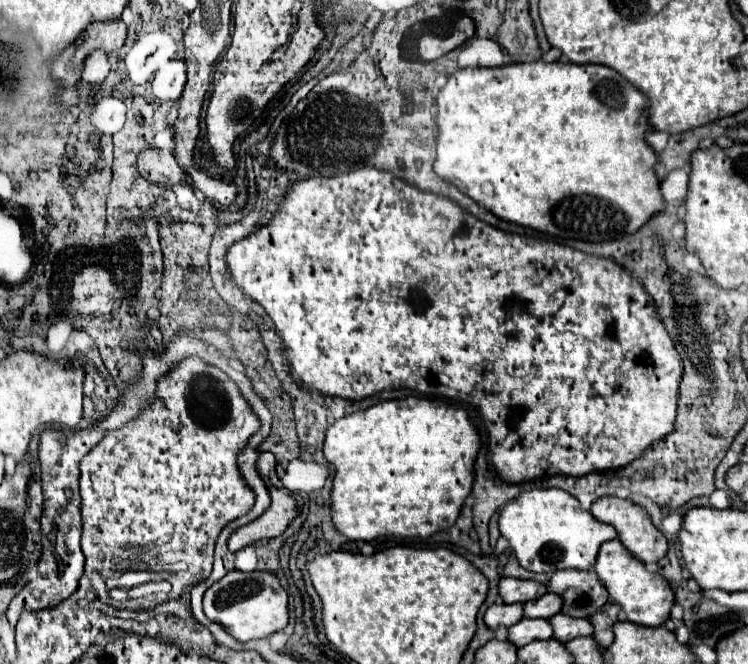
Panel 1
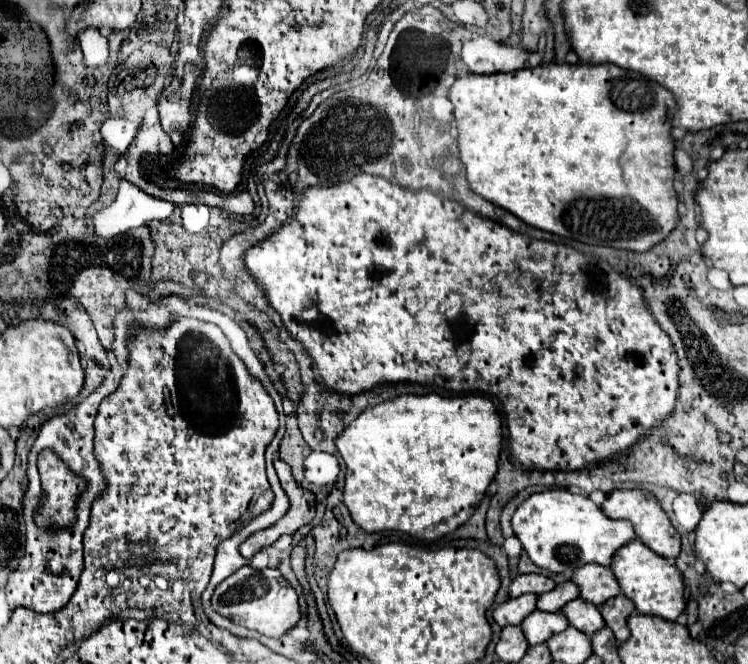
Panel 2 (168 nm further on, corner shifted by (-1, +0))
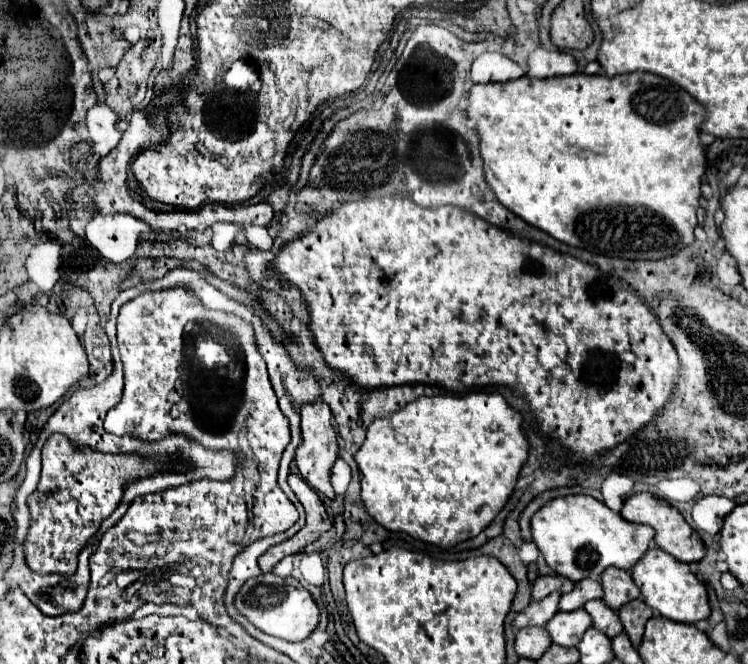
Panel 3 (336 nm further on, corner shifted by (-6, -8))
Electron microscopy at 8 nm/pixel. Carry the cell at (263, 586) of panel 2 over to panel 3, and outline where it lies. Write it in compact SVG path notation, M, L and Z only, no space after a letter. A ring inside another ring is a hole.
M260 574L256 578L250 578L244 582L240 592L234 598L236 610L246 616L258 630L288 640L288 642L300 642L308 638L308 634L316 628L320 620L318 606L314 604L308 590L304 590L298 582L290 582L288 578L280 578L274 574Z

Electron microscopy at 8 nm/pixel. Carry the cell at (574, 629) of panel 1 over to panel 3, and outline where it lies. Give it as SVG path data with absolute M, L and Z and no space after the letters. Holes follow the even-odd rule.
M590 600L590 602L586 602L584 610L592 618L592 628L596 628L598 632L606 634L608 638L614 638L616 634L622 632L622 624L618 620L618 614L614 610L610 610L610 608L606 608L602 604L602 600Z

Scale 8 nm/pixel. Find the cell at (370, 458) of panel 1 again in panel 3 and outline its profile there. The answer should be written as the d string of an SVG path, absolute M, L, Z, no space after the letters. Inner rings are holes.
M470 392L468 396L464 398L458 398L458 396L432 396L432 398L426 398L426 396L420 396L418 400L406 404L402 410L386 416L386 418L378 418L374 420L374 424L370 424L368 432L366 432L366 440L362 444L362 448L354 454L354 460L360 468L360 474L362 474L362 502L366 506L366 512L386 530L392 530L392 532L404 532L408 536L412 536L414 540L420 540L420 542L426 542L426 544L434 544L434 546L440 546L440 548L450 548L462 540L468 540L472 536L478 536L492 520L494 516L504 508L504 504L508 502L512 490L514 490L514 484L518 480L518 472L522 468L522 464L526 462L528 458L528 442L524 438L524 432L522 432L522 416L512 410L506 400L496 394L496 392Z

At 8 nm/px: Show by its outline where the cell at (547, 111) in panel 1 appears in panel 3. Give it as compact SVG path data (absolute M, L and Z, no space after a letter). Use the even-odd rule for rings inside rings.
M632 72L632 74L618 74L614 78L602 74L570 74L558 78L544 78L534 80L528 76L508 80L508 82L492 82L492 84L474 84L468 96L468 118L476 118L476 130L480 136L480 156L484 162L484 176L488 186L492 188L494 196L502 206L512 210L524 222L534 228L540 228L554 236L560 242L566 242L576 248L590 250L594 254L610 256L610 258L624 258L624 260L660 260L668 254L676 254L688 244L694 242L694 226L698 224L698 198L700 198L700 178L706 168L706 152L700 144L700 122L704 118L704 108L694 102L694 98L684 92L680 86L668 82L666 78L658 78L656 74L648 72Z

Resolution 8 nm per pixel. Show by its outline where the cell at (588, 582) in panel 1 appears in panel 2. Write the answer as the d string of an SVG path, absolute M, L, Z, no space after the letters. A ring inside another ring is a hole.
M585 564L583 568L575 570L573 582L579 584L581 598L595 606L601 606L609 598L617 596L621 588L617 584L617 578L611 572L613 572L611 568L605 568L599 564Z

